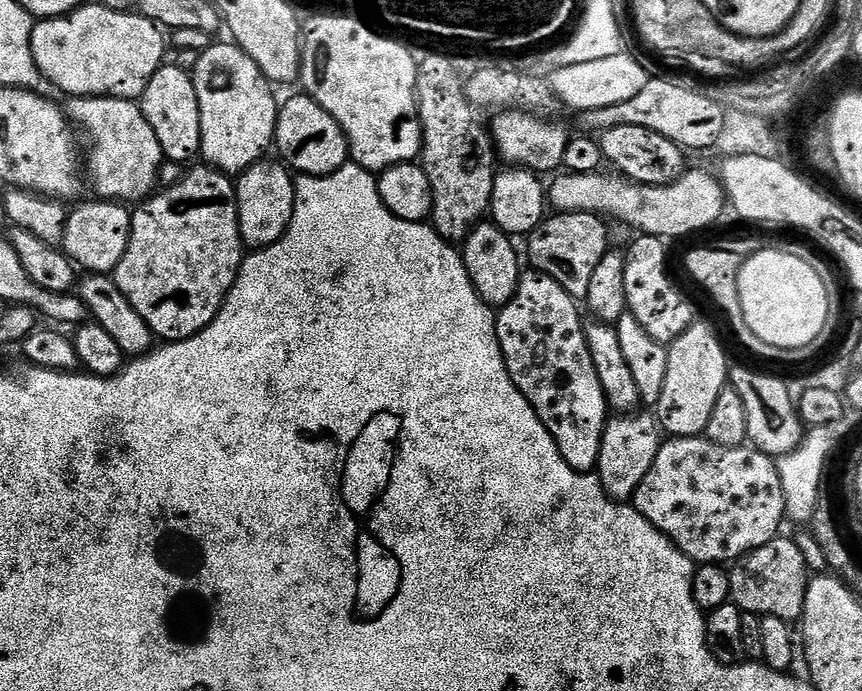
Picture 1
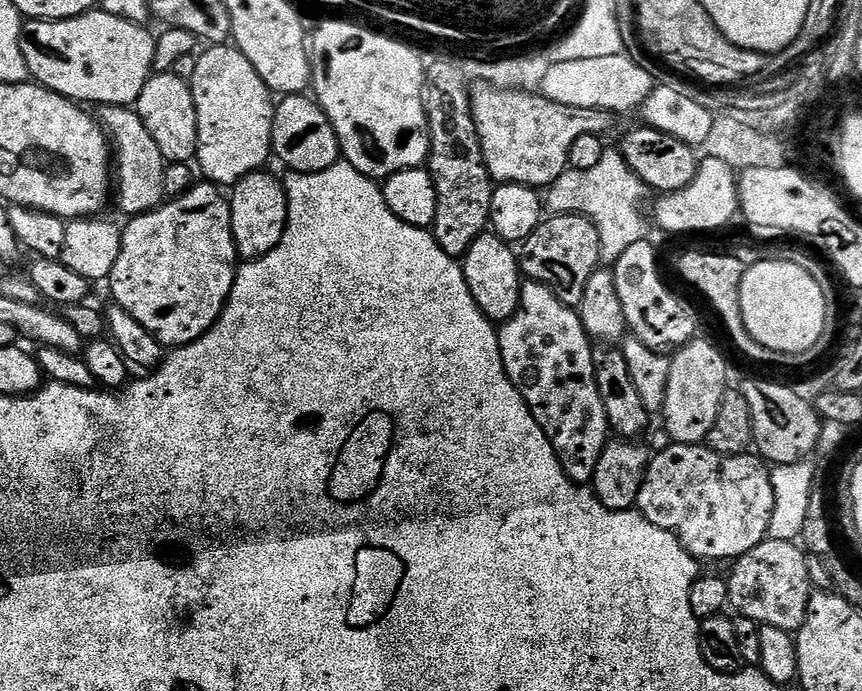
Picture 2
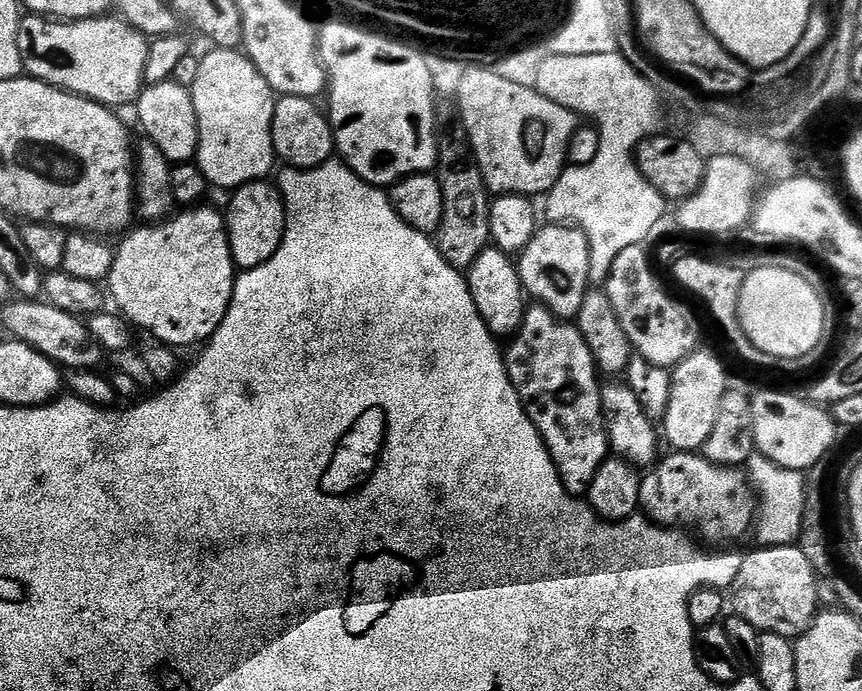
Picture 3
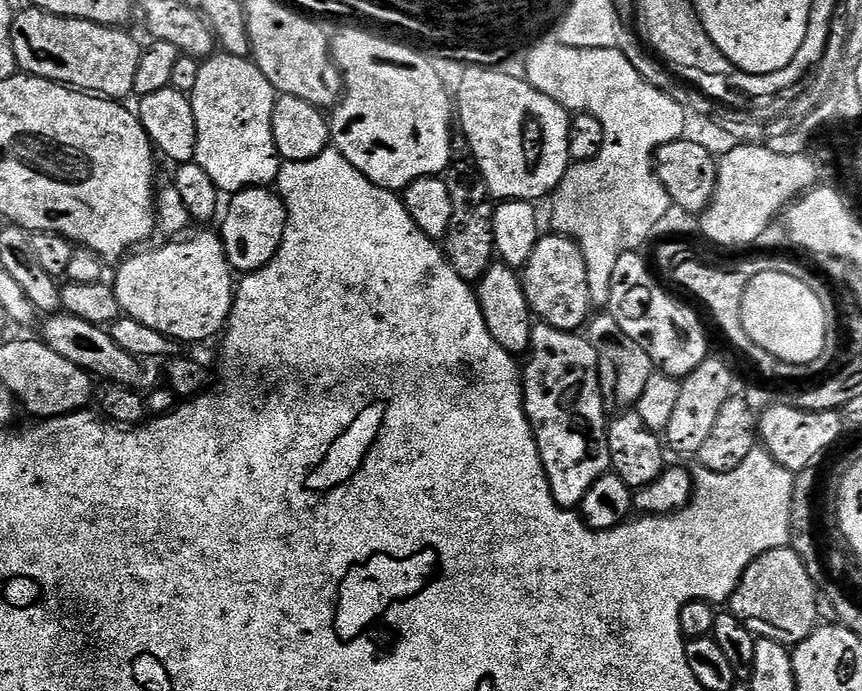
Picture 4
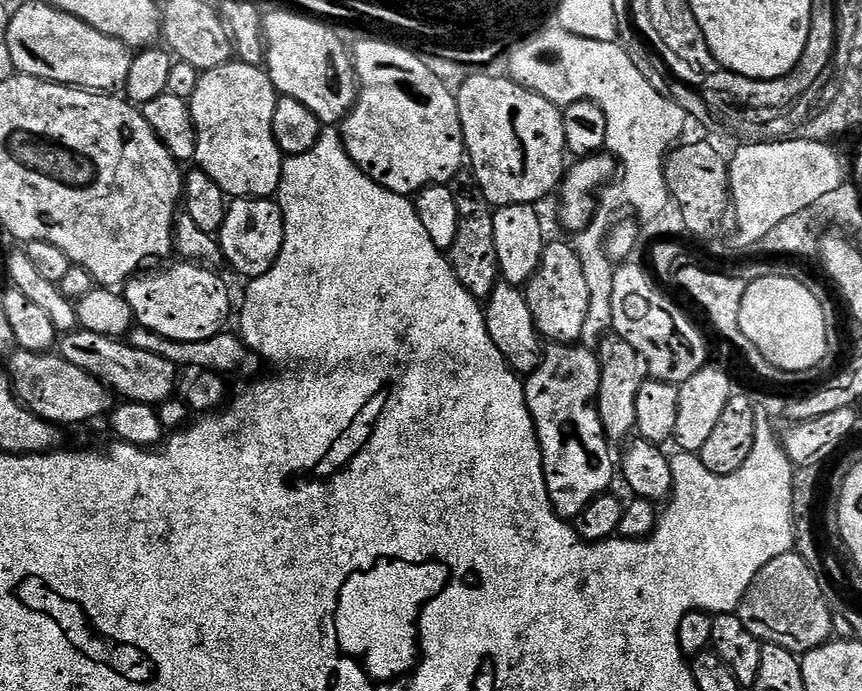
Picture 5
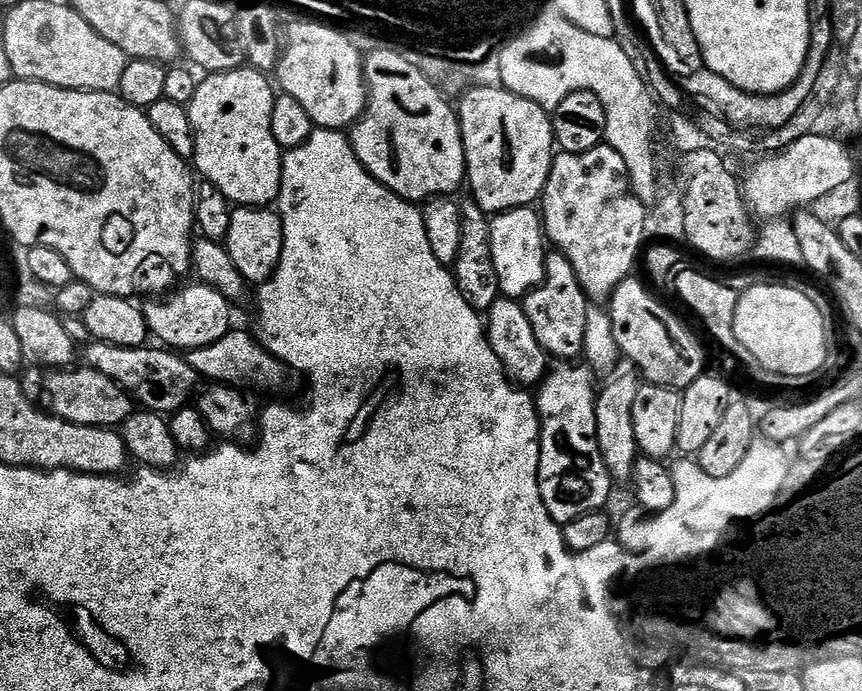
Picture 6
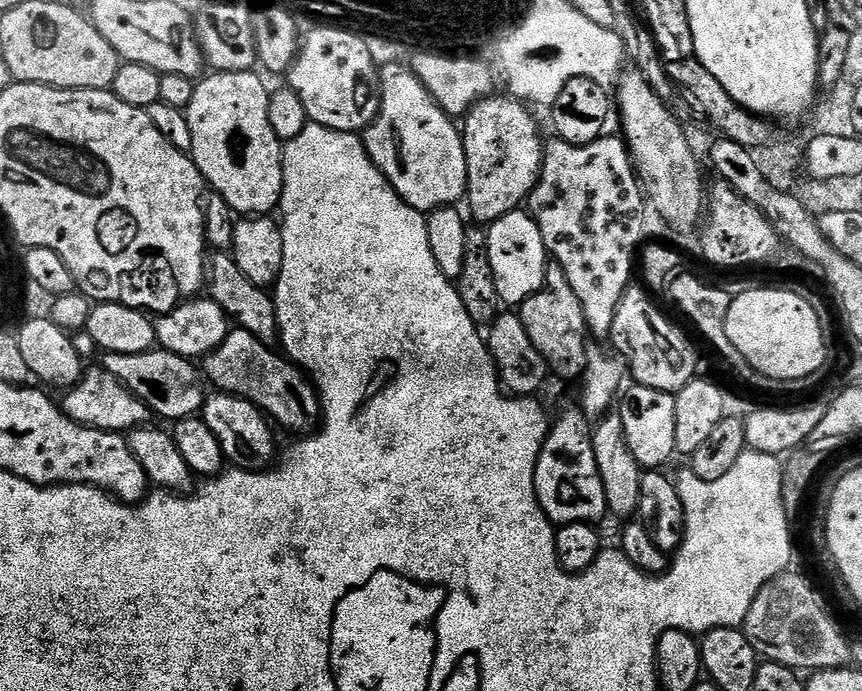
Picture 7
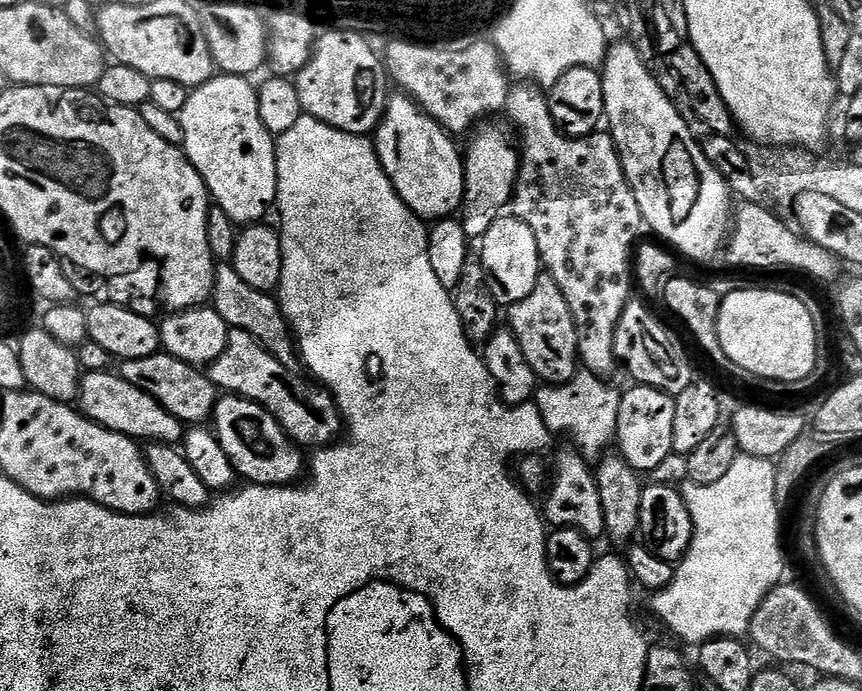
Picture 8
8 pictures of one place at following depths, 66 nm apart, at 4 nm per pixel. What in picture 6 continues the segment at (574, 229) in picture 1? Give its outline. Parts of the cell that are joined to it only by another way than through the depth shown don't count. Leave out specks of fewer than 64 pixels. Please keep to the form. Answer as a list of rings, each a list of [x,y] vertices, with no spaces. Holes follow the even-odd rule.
[[[552,250],[545,255],[544,280],[523,297],[522,303],[526,318],[530,318],[534,338],[538,338],[549,357],[560,362],[576,362],[585,355],[584,343],[590,301],[578,282],[578,274],[574,274],[574,266],[570,266],[570,262],[562,253]]]

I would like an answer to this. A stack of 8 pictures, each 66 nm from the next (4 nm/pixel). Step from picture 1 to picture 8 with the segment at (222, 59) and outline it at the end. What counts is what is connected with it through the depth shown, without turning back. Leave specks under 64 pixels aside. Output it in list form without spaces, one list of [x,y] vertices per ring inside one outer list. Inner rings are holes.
[[[213,75],[211,80],[189,91],[186,106],[179,115],[185,156],[204,179],[215,207],[226,210],[237,226],[261,223],[264,215],[273,211],[276,202],[276,140],[272,132],[262,126],[262,114],[258,114],[260,93],[252,82],[246,76]]]

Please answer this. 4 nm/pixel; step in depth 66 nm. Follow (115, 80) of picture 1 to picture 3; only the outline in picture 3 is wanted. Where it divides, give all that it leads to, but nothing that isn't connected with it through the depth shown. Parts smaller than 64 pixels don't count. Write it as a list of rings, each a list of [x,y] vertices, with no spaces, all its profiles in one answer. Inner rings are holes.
[[[25,15],[20,21],[18,34],[18,50],[20,57],[24,60],[24,72],[34,80],[45,80],[47,84],[53,84],[55,88],[62,88],[65,92],[74,92],[78,96],[96,100],[100,104],[135,105],[145,87],[144,71],[150,44],[137,28],[130,27],[129,24],[124,23],[123,19],[108,19],[65,22],[47,16]]]

